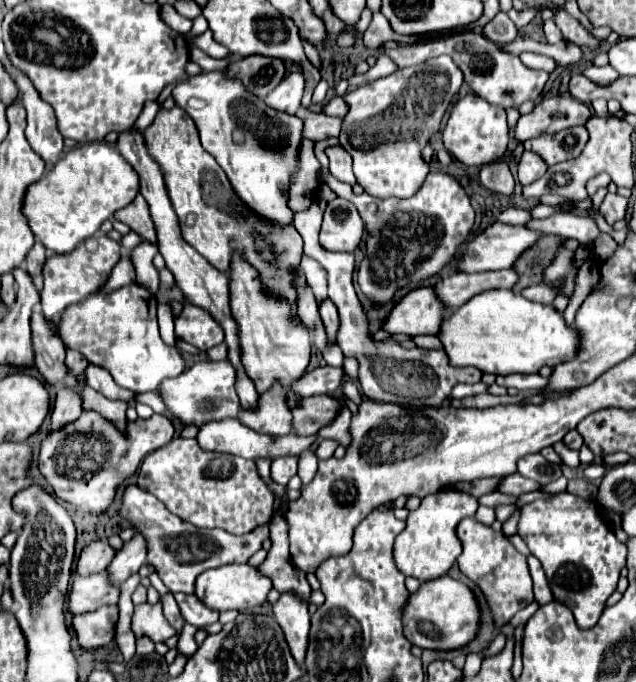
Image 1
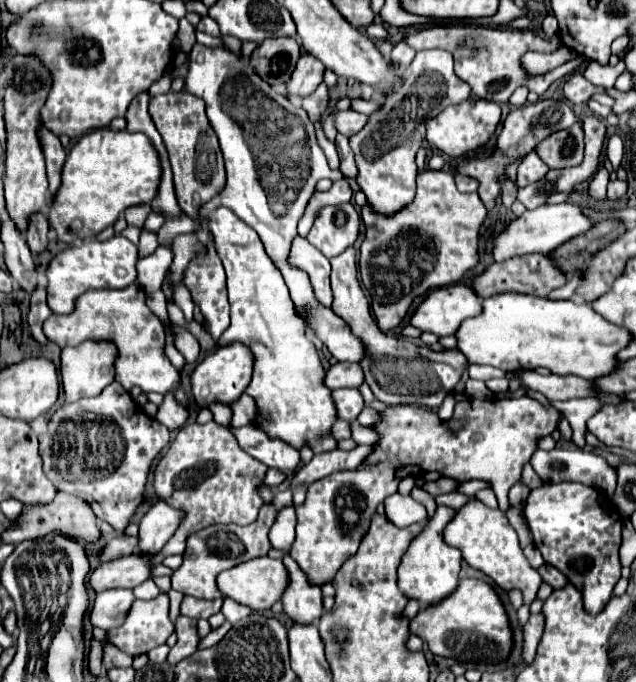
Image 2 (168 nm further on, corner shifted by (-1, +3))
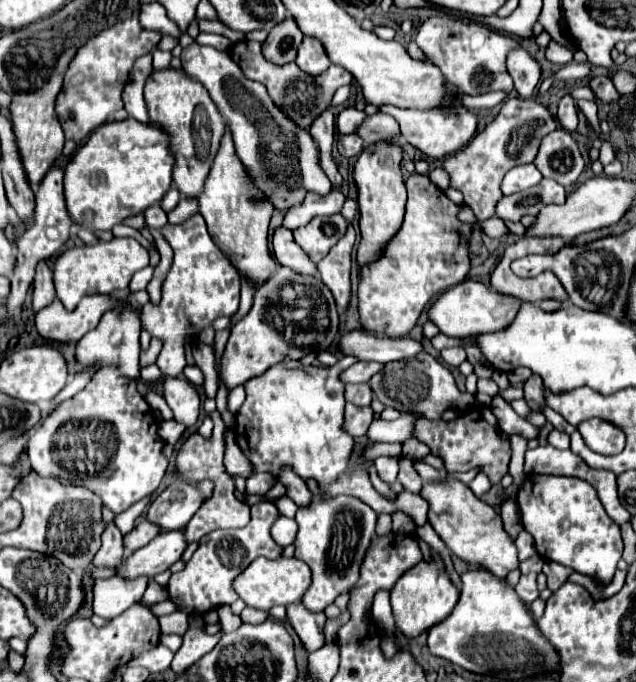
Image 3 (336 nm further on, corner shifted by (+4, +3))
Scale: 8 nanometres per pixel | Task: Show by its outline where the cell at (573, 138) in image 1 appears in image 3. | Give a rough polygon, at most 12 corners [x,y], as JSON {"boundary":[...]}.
{"boundary":[[566,129],[542,139],[534,165],[564,187],[584,171]]}

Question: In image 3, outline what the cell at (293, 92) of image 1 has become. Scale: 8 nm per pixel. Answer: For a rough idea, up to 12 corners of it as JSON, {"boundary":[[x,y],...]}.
{"boundary":[[312,37],[298,47],[296,65],[312,75],[322,75],[330,61]]}

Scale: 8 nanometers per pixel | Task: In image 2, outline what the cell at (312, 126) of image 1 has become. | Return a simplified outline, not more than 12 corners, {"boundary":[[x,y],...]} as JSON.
{"boundary":[[339,111],[337,131],[347,137],[367,125],[367,115]]}

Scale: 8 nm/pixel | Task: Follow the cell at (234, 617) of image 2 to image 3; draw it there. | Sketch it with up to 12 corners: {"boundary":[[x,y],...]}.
{"boundary":[[244,607],[240,619],[244,623],[258,623],[268,617],[266,611]]}

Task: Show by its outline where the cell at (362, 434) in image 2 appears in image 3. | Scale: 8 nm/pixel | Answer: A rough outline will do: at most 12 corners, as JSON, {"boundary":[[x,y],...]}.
{"boundary":[[414,417],[378,419],[366,437],[372,443],[404,443],[412,437]]}

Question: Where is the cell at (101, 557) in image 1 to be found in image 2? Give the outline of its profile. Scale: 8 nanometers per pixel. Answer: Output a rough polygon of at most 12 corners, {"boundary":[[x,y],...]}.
{"boundary":[[117,535],[103,553],[103,561],[125,557],[137,549],[137,537]]}

